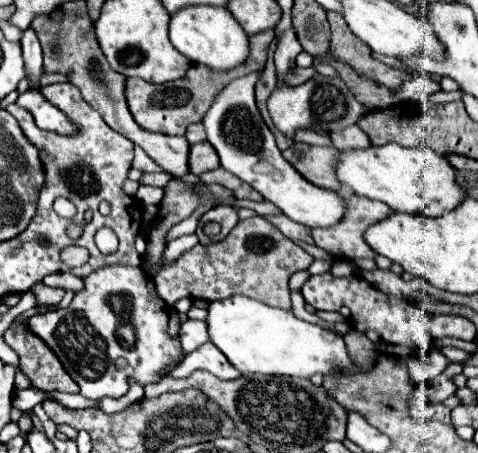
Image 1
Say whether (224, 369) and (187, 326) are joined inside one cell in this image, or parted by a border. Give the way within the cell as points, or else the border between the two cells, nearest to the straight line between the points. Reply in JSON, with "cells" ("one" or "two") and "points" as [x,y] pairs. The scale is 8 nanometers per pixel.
{"cells":"two","points":[[184,355],[187,355],[188,353],[195,351],[204,343],[211,341]]}

